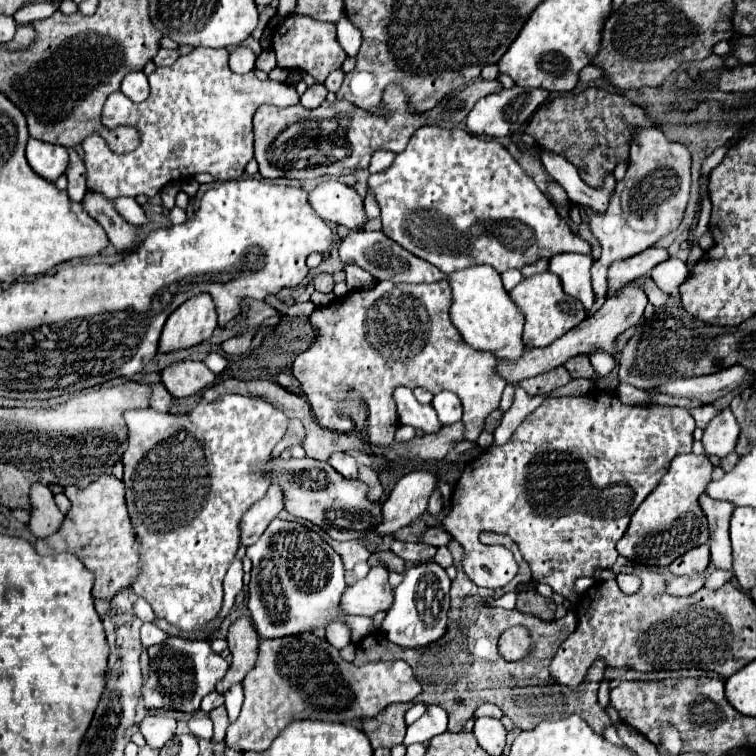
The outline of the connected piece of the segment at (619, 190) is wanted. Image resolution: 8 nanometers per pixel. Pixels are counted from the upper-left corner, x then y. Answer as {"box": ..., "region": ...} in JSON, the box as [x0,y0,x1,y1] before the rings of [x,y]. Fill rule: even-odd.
{"box":[585,126,691,296],"region":[[[655,126],[633,128],[631,164],[625,178],[617,182],[607,212],[585,208],[589,228],[603,248],[601,258],[591,268],[592,288],[597,296],[607,296],[607,272],[615,260],[625,260],[651,248],[659,238],[679,226],[689,200],[689,168],[691,152],[685,144],[669,142]]]}

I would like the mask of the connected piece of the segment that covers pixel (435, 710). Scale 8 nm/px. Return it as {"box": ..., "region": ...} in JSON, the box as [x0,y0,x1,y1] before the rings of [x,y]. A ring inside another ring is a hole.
{"box":[403,706,447,744],"region":[[[427,706],[427,712],[407,728],[403,744],[429,742],[433,736],[439,736],[447,730],[447,712],[441,706]]]}

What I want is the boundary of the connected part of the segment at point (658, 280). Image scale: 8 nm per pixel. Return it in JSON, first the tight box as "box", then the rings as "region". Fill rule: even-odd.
{"box":[651,258,689,294],"region":[[[671,258],[671,260],[665,260],[661,264],[657,264],[653,270],[651,270],[651,280],[665,292],[673,294],[677,292],[677,288],[687,280],[689,276],[689,270],[685,266],[685,262],[677,260],[677,258]]]}

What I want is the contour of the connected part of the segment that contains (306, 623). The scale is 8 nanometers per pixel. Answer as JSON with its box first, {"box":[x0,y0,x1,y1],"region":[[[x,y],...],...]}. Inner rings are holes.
{"box":[247,518,372,644],"region":[[[275,518],[261,538],[247,548],[247,556],[253,562],[247,606],[257,634],[263,640],[313,632],[315,628],[325,628],[333,620],[349,625],[351,642],[354,644],[371,633],[372,618],[351,616],[339,610],[337,602],[347,586],[343,560],[339,560],[339,554],[317,532],[299,522]]]}

